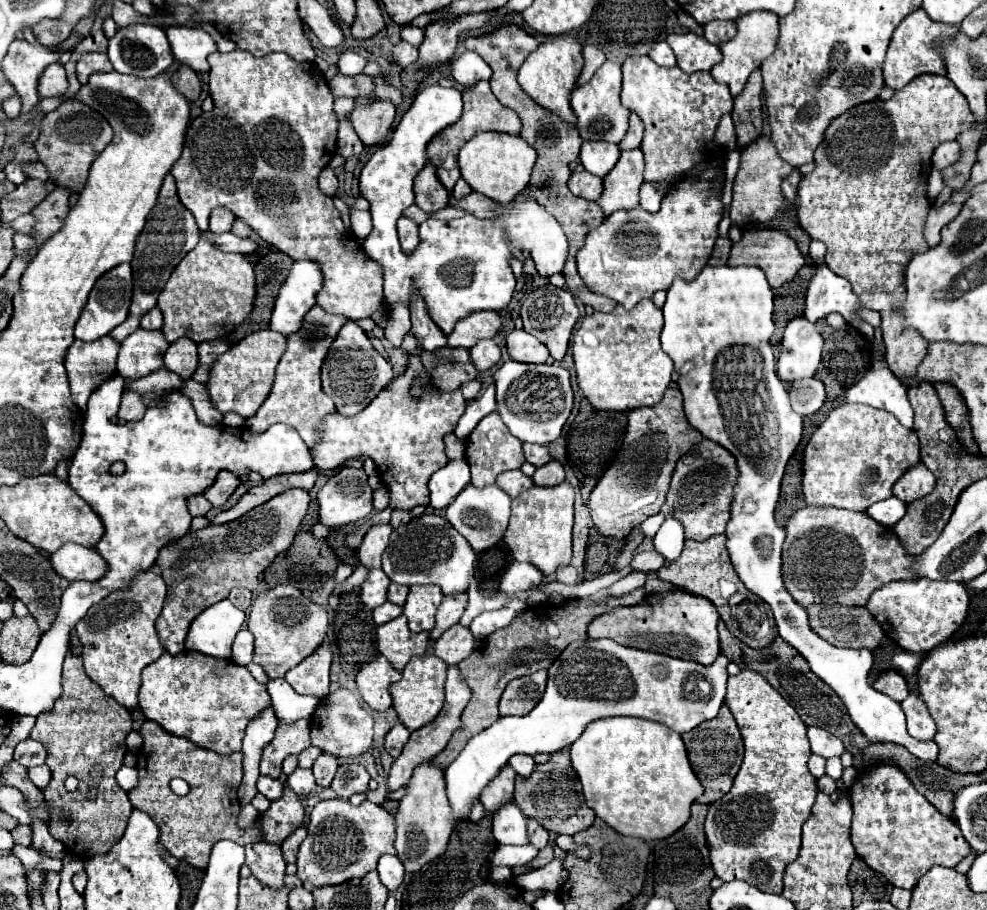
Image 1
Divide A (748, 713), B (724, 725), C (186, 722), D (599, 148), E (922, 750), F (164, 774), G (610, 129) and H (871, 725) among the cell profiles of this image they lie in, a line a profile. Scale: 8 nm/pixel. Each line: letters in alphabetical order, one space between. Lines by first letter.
A
B
C
D
E H
F
G

